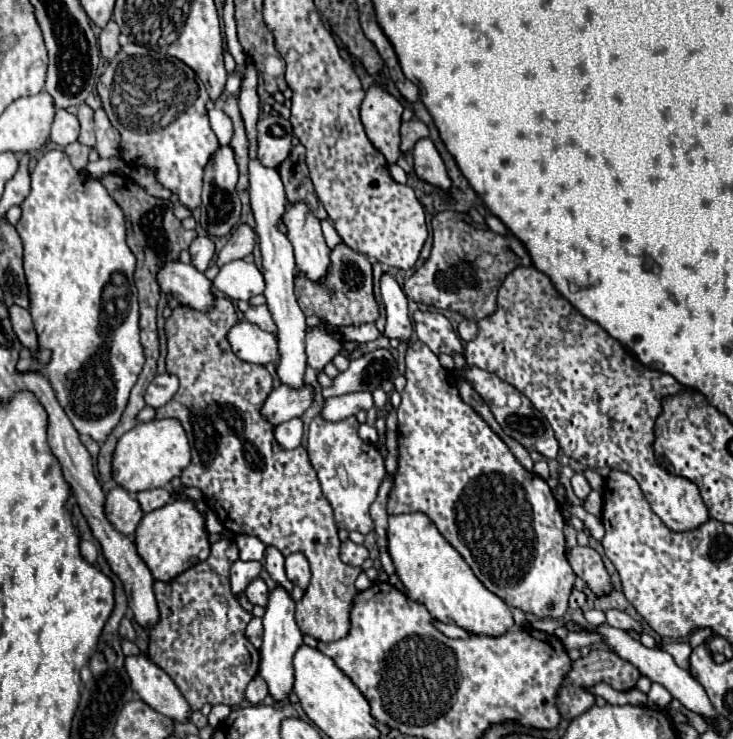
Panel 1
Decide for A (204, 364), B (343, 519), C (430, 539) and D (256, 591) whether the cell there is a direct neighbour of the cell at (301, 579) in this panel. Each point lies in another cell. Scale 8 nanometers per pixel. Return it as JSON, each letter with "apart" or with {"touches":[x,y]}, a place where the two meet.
{"A":{"touches":[308,563]},"B":"apart","C":"apart","D":"apart"}

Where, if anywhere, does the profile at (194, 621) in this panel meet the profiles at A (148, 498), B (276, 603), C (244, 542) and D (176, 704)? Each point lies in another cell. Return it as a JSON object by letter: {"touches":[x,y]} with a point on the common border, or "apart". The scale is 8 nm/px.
{"A":"apart","B":{"touches":[259,660]},"C":{"touches":[238,547]},"D":{"touches":[172,681]}}

